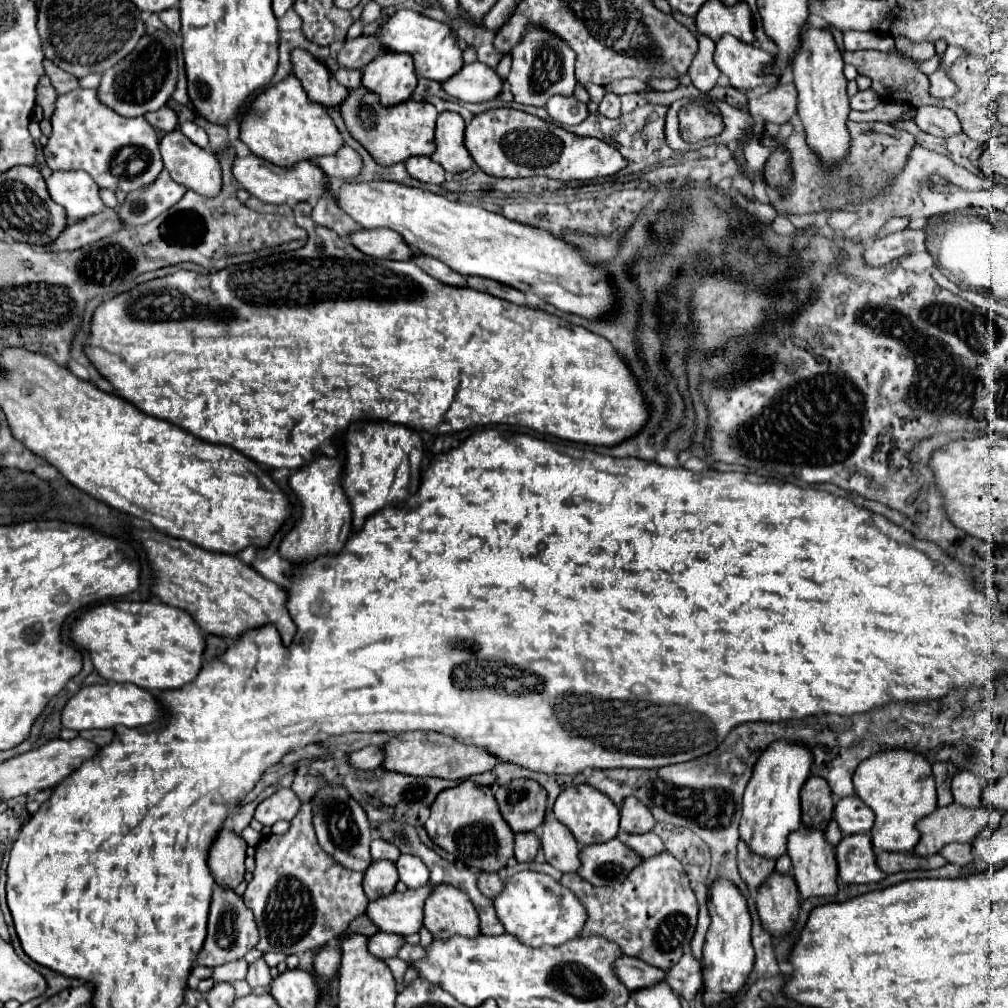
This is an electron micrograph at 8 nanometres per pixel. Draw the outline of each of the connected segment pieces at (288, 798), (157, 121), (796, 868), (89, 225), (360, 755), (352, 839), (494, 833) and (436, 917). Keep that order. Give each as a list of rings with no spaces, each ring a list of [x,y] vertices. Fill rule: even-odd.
[[[278,788],[272,796],[258,804],[254,818],[264,826],[272,826],[278,820],[292,820],[298,814],[300,806],[302,802],[290,788]]]
[[[164,106],[164,108],[156,110],[156,112],[148,112],[148,114],[146,114],[146,120],[148,120],[156,130],[160,130],[160,132],[172,132],[172,130],[176,130],[176,126],[178,126],[178,116],[176,116],[176,112],[174,112],[172,108],[168,108],[168,106]]]
[[[798,830],[788,836],[788,856],[792,860],[792,876],[796,880],[802,900],[812,896],[836,896],[838,892],[838,868],[832,846],[826,842],[824,832],[820,830]]]
[[[104,208],[100,214],[86,218],[84,222],[74,222],[66,226],[66,230],[60,234],[56,242],[52,242],[52,246],[48,246],[48,250],[52,252],[76,250],[80,246],[94,244],[102,238],[108,238],[118,230],[122,230],[122,220],[118,212],[114,208]]]
[[[366,746],[358,752],[352,752],[348,758],[350,758],[350,764],[356,768],[374,770],[384,764],[384,748],[382,746]]]
[[[326,784],[324,788],[316,790],[316,794],[310,800],[312,804],[312,824],[318,836],[318,844],[322,850],[332,856],[340,866],[364,872],[372,858],[370,858],[370,842],[372,842],[372,828],[366,818],[364,808],[350,796],[350,792],[342,784]]]
[[[470,780],[454,788],[446,788],[436,796],[424,828],[436,846],[450,852],[458,862],[482,872],[498,872],[514,854],[514,832],[504,822],[492,790]]]
[[[434,886],[432,898],[424,906],[424,926],[432,932],[434,940],[448,940],[456,934],[466,938],[480,936],[480,920],[472,902],[462,890],[452,890],[452,886]]]

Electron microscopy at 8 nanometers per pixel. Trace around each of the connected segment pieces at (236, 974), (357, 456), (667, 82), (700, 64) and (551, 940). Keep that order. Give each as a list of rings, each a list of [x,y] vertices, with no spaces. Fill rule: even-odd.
[[[238,960],[238,962],[230,962],[230,964],[224,964],[220,968],[214,970],[214,980],[218,982],[234,982],[234,980],[244,980],[246,978],[246,968],[248,968],[248,962],[246,960]]]
[[[368,422],[368,426],[350,426],[348,434],[344,434],[344,450],[346,450],[346,460],[342,466],[344,474],[340,478],[340,484],[352,506],[352,530],[358,532],[368,516],[384,508],[400,506],[418,492],[420,462],[424,452],[422,452],[420,434],[416,434],[416,430],[408,430],[406,426],[388,426],[388,422]]]
[[[654,79],[649,80],[648,84],[658,91],[672,91],[677,88],[678,80],[676,79]]]
[[[698,34],[698,52],[690,64],[688,74],[692,78],[692,84],[700,92],[712,90],[720,76],[720,70],[716,70],[716,66],[712,62],[712,54],[714,54],[714,40],[704,34]]]
[[[518,872],[514,874],[498,898],[494,898],[494,908],[508,934],[514,934],[526,946],[560,946],[568,940],[578,938],[584,930],[588,914],[580,900],[554,878],[542,872]]]

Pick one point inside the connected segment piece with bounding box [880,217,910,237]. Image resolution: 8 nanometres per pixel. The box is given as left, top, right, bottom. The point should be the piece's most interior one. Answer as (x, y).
(895, 224)

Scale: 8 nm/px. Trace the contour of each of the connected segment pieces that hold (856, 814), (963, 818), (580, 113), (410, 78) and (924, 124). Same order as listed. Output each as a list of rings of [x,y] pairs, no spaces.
[[[846,796],[836,802],[834,820],[838,822],[842,834],[850,836],[860,832],[870,832],[874,824],[874,814],[858,796]]]
[[[952,802],[950,806],[936,808],[916,826],[920,832],[920,840],[914,846],[914,854],[932,856],[938,854],[950,842],[972,842],[986,824],[988,824],[986,806],[964,808]]]
[[[552,96],[546,104],[546,110],[550,114],[550,118],[556,124],[562,126],[572,126],[572,124],[580,124],[588,118],[588,108],[586,104],[582,104],[580,100],[576,100],[576,96]]]
[[[386,52],[364,68],[362,84],[374,90],[384,106],[404,102],[418,86],[414,58],[404,52]]]
[[[920,106],[916,108],[916,116],[914,122],[918,124],[918,128],[922,132],[928,132],[932,136],[956,136],[962,134],[962,126],[958,116],[942,106]]]

